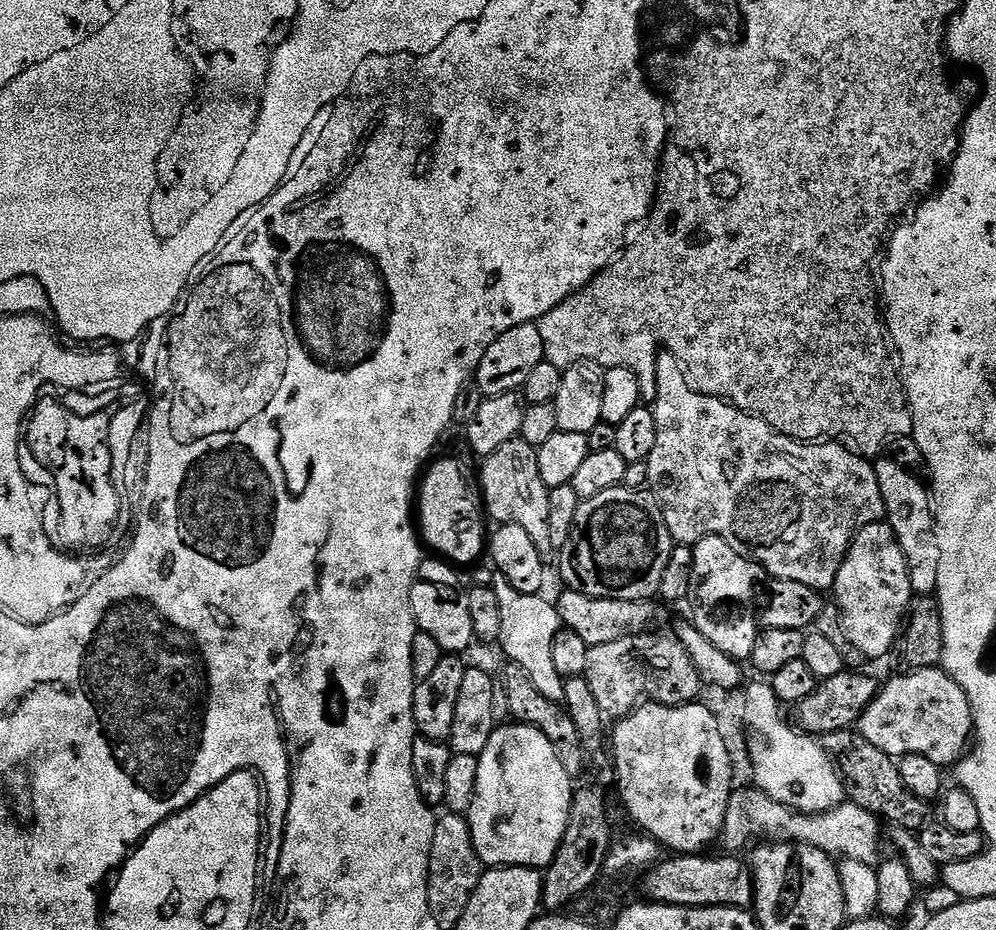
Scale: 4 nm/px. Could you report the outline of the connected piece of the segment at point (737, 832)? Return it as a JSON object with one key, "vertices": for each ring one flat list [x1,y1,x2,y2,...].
{"vertices":[[749,786,749,788,737,787,733,791,730,802,726,806,724,827,718,840,721,845,724,843,723,851,728,854,743,853,744,847,747,849,757,842,791,842,809,844,833,858,875,866,882,859,880,827,882,824,878,817,851,802,815,814,794,812,784,804,771,800,759,788]]}

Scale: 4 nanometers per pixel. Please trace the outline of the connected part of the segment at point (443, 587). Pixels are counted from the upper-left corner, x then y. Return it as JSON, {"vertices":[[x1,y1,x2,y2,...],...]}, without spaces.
{"vertices":[[440,558,432,559,436,560,425,559,423,563,421,563,417,578,412,584,412,589,410,590,410,606,412,607,412,617,416,619,417,629,419,629,419,631,425,632,426,634,430,634,430,638,434,638,434,642,438,642,438,646,442,646,442,650,446,654,464,654,464,651,466,651,471,644,474,644,474,641,476,640,476,635,474,634,474,622,470,622,470,602,468,601,468,593,466,591,465,585,460,585,460,580,458,577,456,577,457,569,453,567,451,563,445,562]]}

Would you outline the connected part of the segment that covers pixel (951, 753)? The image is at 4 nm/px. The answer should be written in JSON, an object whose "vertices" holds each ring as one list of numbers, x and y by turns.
{"vertices":[[943,667,923,668,917,672,896,674,879,685,870,706,856,721,855,731,887,756,899,758,922,754,930,762,941,766,955,765,965,755,974,736,970,702]]}

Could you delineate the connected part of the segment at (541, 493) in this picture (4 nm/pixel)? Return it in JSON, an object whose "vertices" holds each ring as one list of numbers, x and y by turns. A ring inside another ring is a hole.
{"vertices":[[517,438,506,442,506,446,498,446,494,454,483,457,481,464,484,465,480,468,479,491,487,515,491,519,493,516,497,525,522,526,522,530,530,534,534,546,538,546,538,554,542,554,545,562,551,561,554,549,550,542,550,489,542,482,542,474,538,474,536,449]]}

